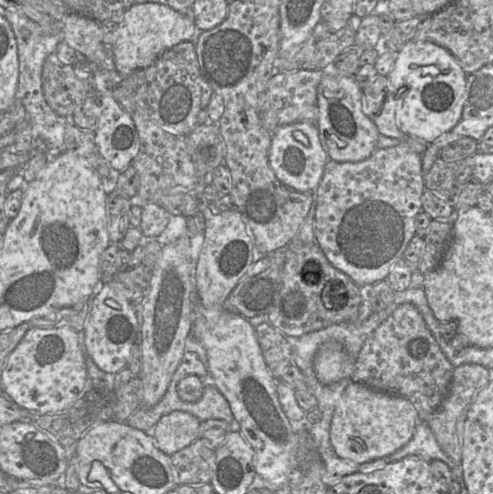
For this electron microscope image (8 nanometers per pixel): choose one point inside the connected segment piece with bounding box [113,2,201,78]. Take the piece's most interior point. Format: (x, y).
(148, 29)

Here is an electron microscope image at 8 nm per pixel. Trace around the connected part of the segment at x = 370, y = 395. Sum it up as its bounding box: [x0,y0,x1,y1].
[330,382,418,464]

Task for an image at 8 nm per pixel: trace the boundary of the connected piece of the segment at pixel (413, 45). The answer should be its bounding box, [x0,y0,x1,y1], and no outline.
[388,42,467,144]

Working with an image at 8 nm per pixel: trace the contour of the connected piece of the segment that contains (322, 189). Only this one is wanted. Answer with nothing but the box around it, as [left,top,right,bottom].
[315,140,424,286]

